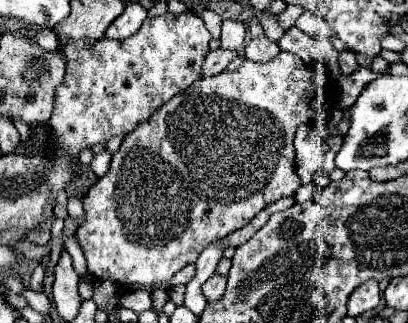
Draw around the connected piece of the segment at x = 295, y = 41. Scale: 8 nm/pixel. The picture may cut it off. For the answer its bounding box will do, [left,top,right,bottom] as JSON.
[279,26,339,78]

